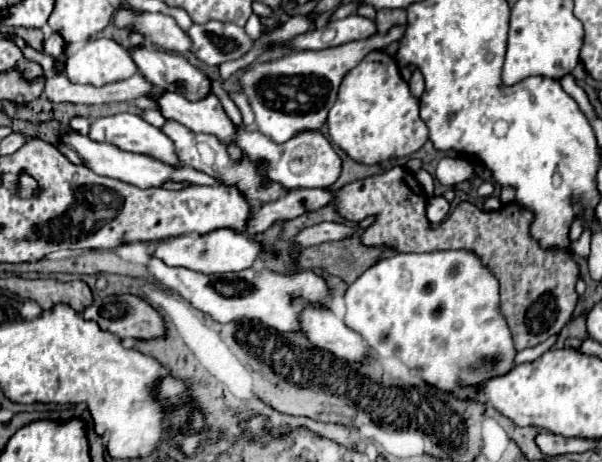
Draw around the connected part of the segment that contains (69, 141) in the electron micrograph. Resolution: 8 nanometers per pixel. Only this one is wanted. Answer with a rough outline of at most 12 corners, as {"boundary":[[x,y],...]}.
{"boundary":[[67,131],[59,143],[73,163],[139,189],[167,181],[213,187],[219,179],[187,165],[97,145]]}

